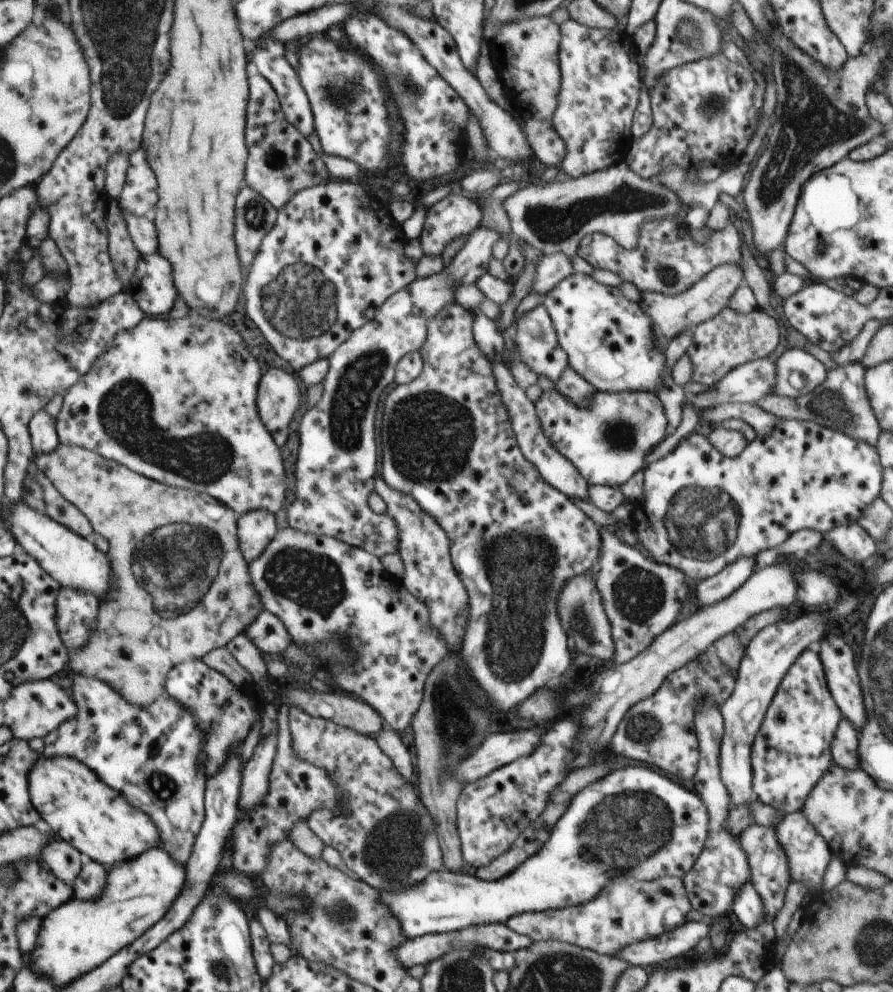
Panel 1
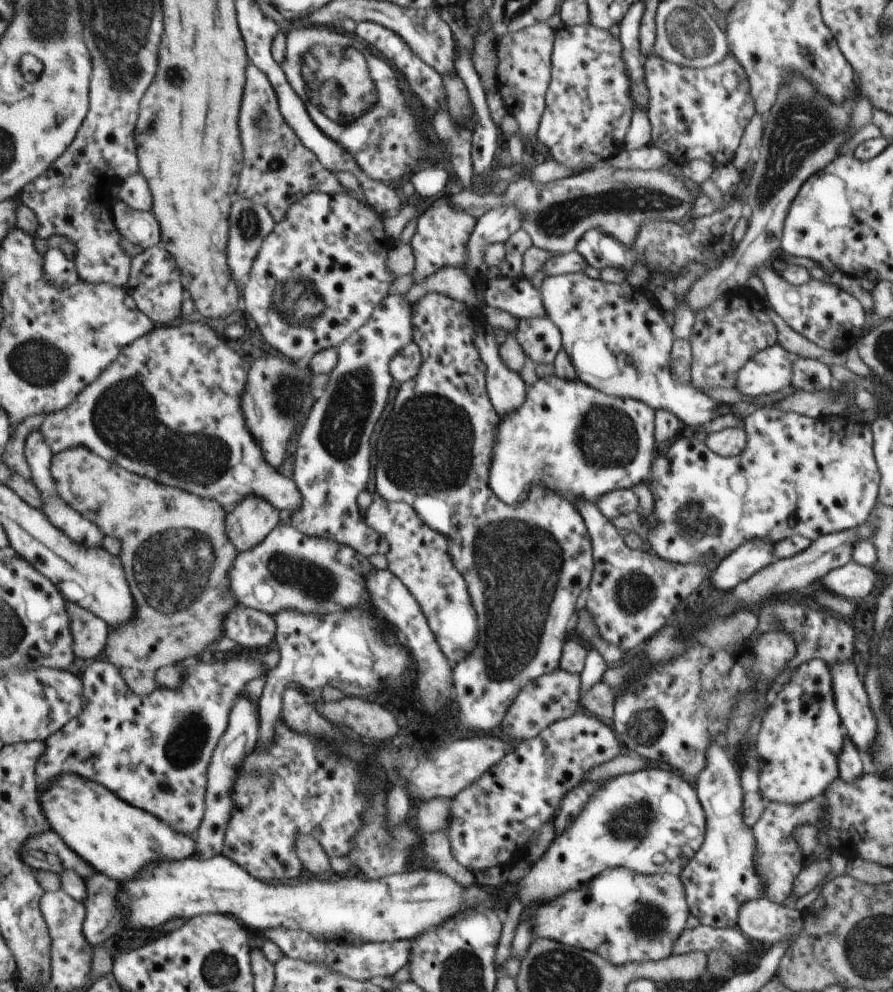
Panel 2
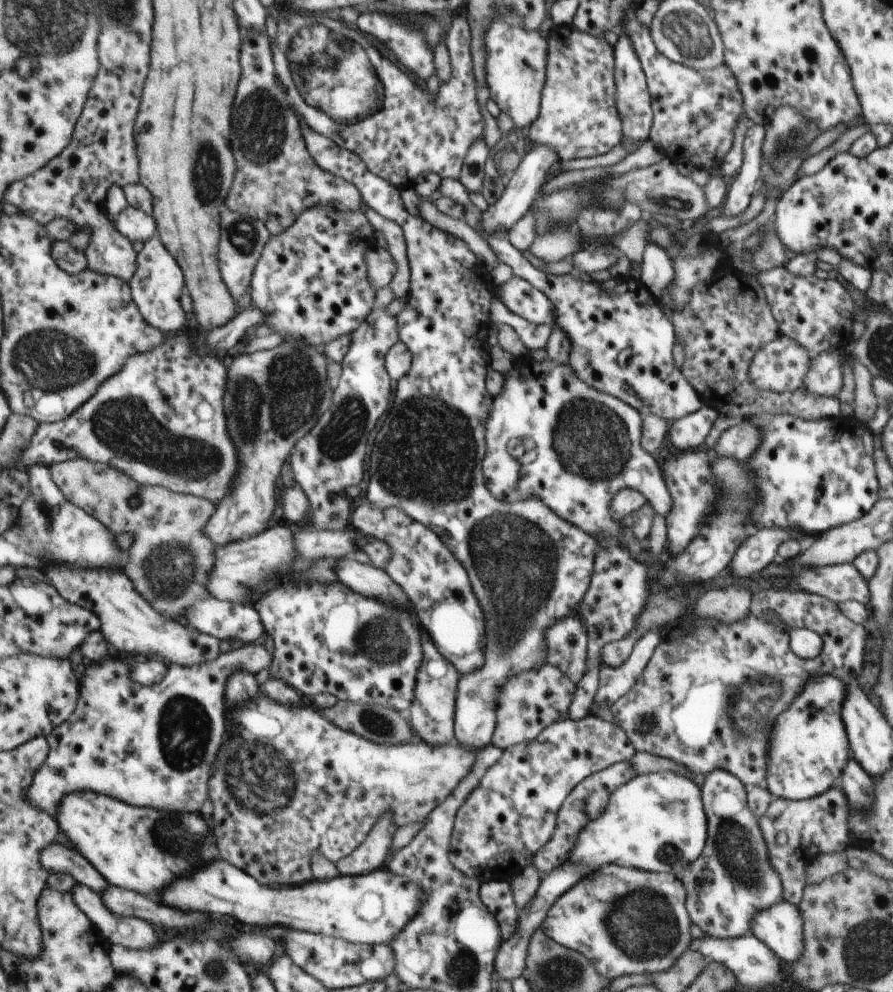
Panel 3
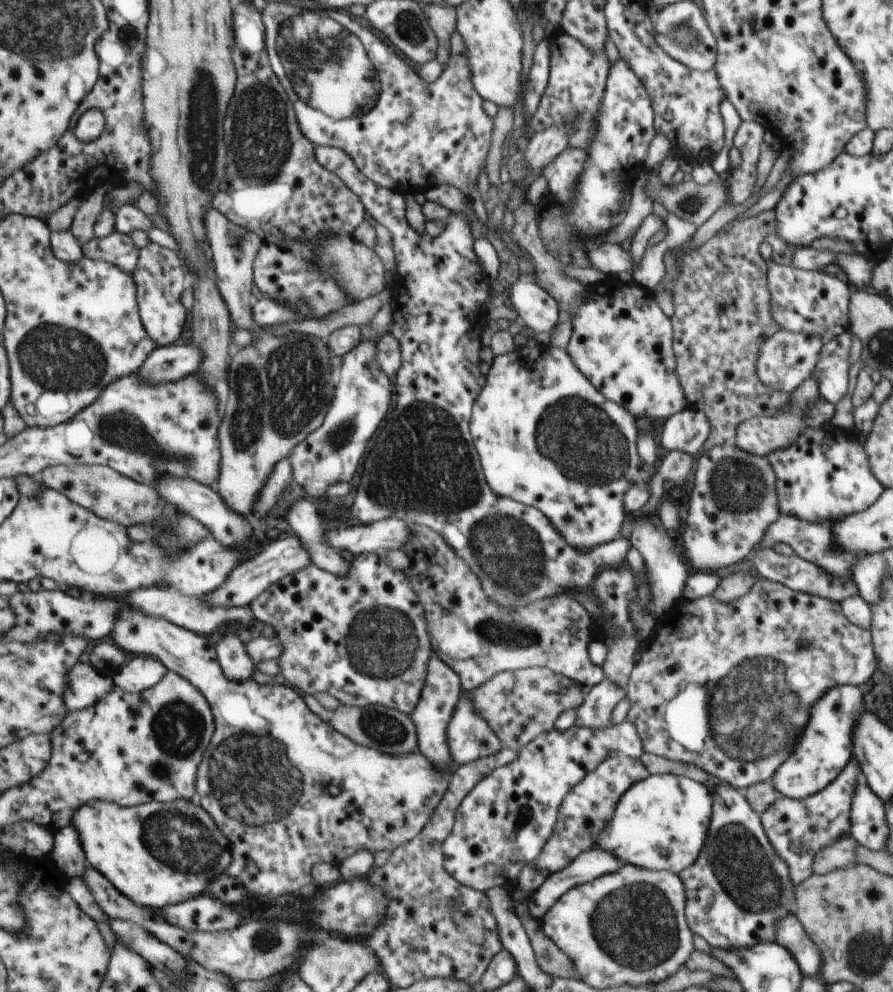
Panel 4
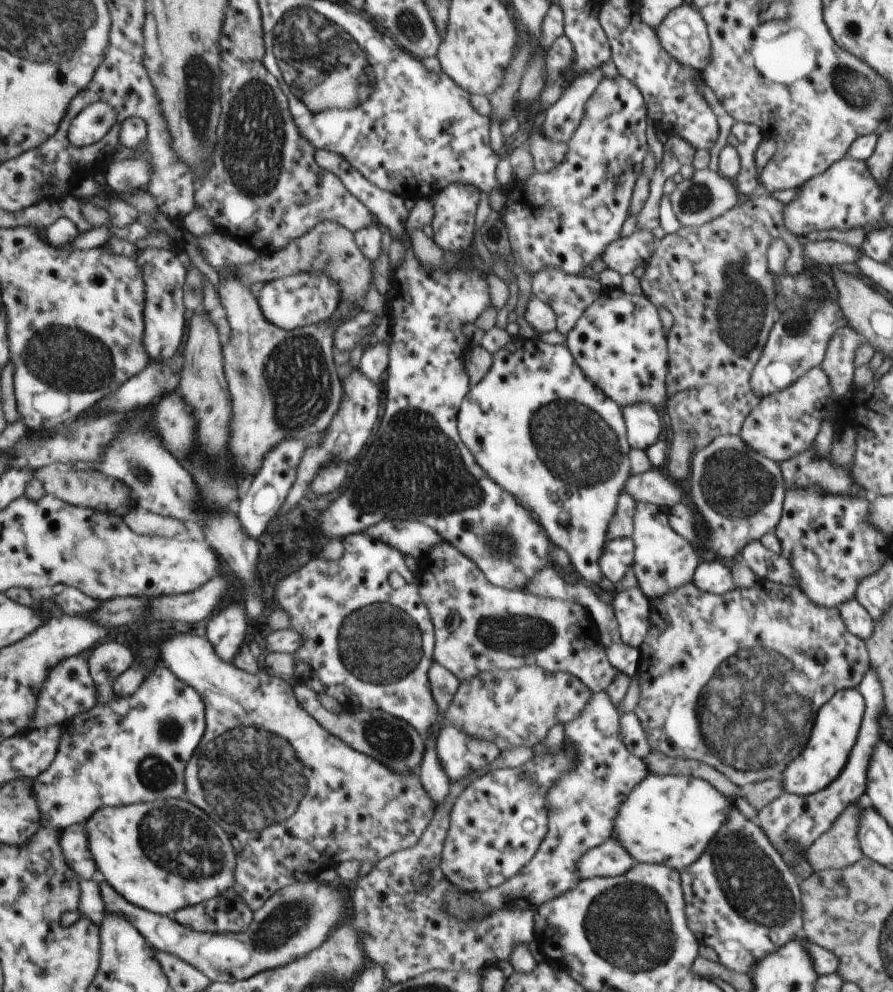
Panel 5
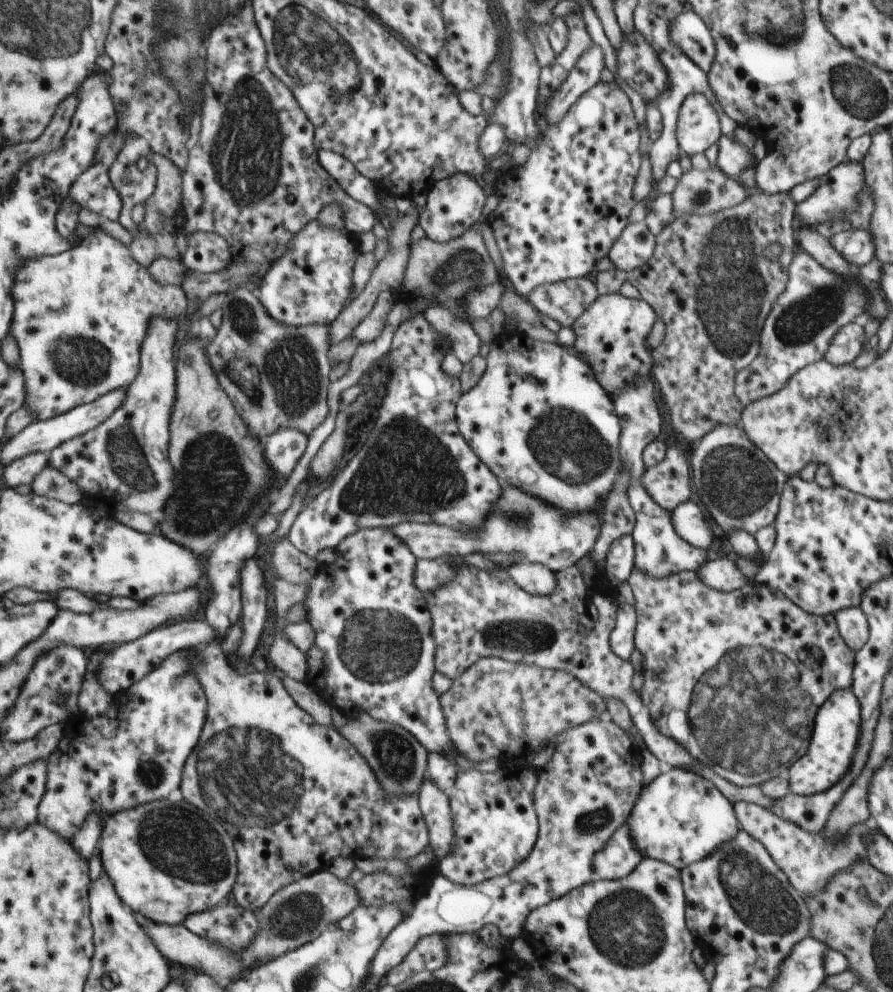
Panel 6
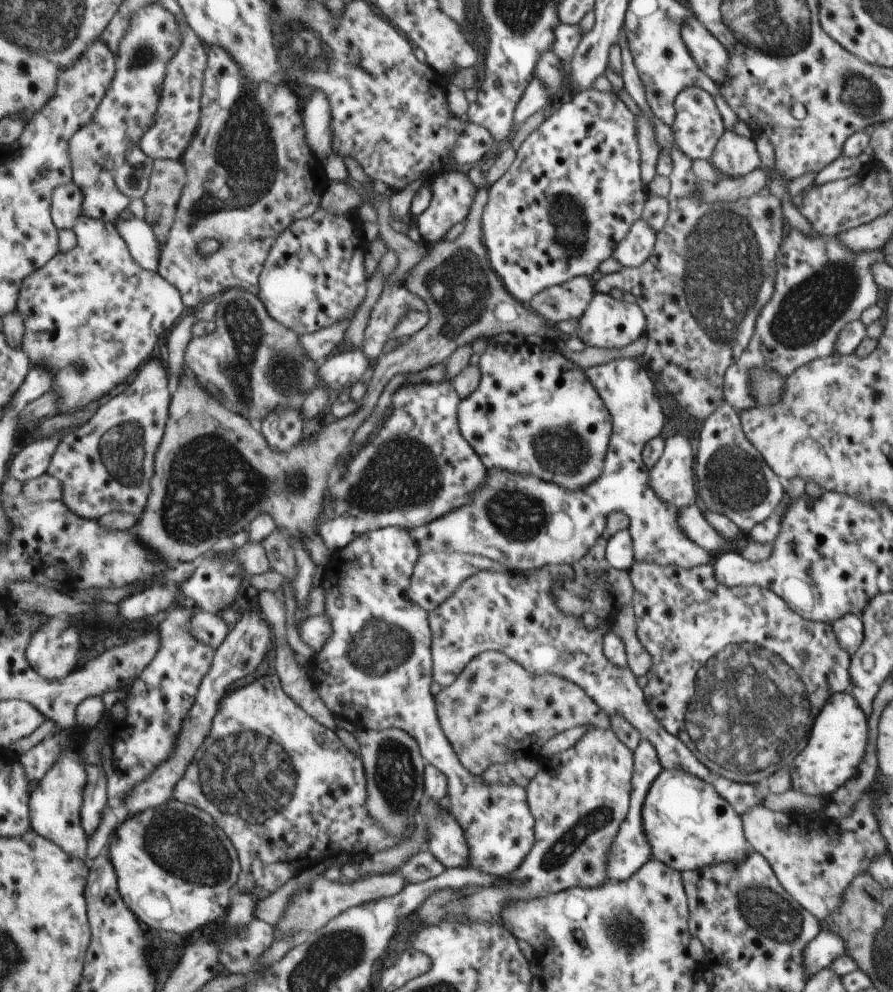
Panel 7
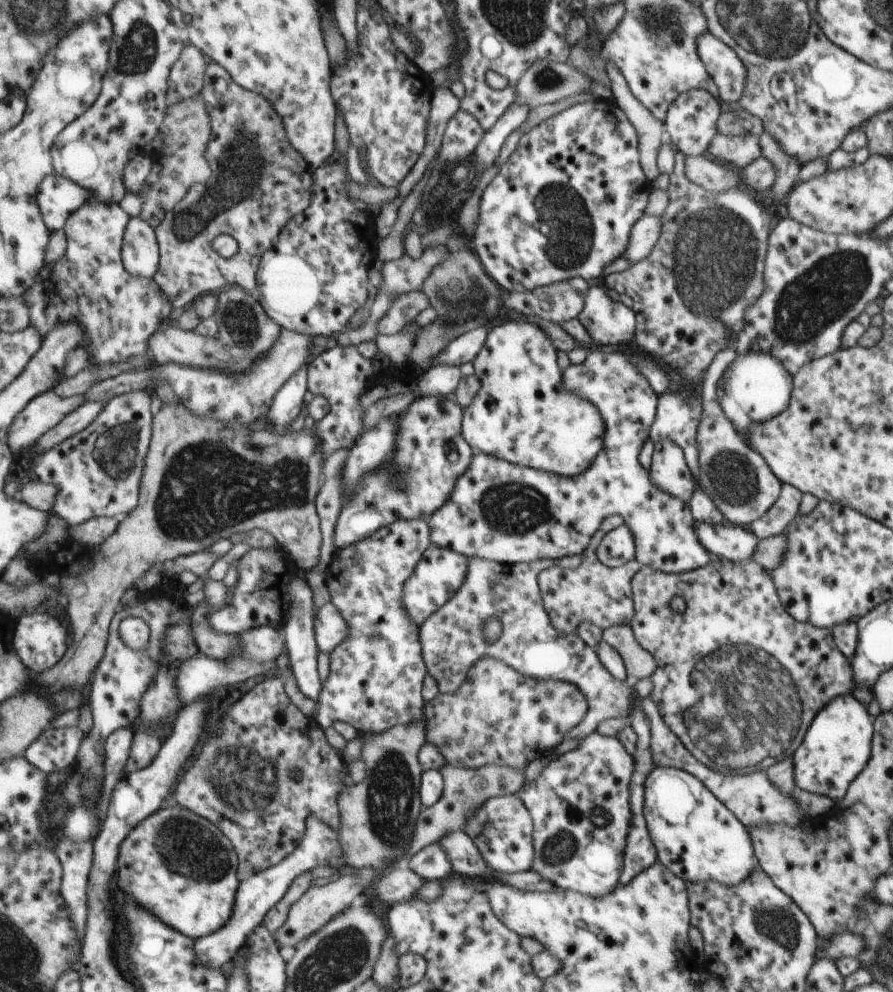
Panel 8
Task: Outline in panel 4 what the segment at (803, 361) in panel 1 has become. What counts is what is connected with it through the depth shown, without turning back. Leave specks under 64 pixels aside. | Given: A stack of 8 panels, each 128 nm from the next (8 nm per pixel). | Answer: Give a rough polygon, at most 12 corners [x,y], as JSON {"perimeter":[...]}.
{"perimeter":[[851,333],[826,342],[812,377],[821,398],[848,392]]}

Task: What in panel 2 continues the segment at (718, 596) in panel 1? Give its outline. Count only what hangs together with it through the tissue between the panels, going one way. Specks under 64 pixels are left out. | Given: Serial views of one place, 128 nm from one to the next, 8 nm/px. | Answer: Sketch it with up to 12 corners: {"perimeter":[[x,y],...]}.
{"perimeter":[[745,542],[717,564],[712,586],[727,593],[773,561],[773,546]]}

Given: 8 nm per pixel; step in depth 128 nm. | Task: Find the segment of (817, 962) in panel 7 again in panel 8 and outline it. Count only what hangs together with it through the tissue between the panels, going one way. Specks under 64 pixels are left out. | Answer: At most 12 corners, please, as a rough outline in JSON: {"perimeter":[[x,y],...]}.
{"perimeter":[[848,931],[818,938],[816,959],[858,958],[864,938]]}

